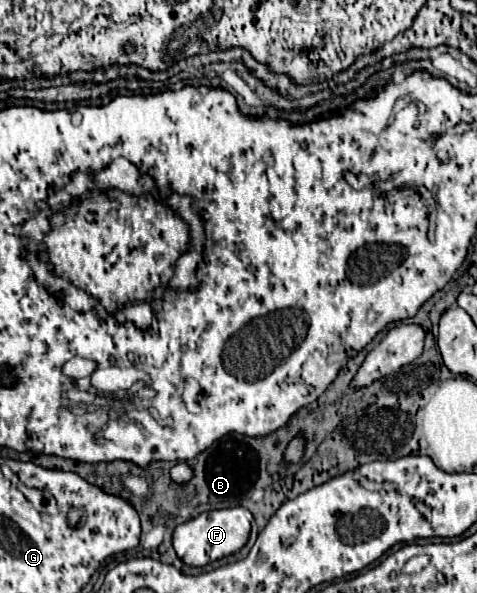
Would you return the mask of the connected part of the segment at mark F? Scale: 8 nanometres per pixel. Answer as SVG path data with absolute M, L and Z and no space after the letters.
M229 507L229 509L215 509L209 513L201 513L195 519L189 519L175 527L173 533L173 547L177 557L187 563L189 567L203 567L211 561L237 553L249 539L253 515L245 507Z

